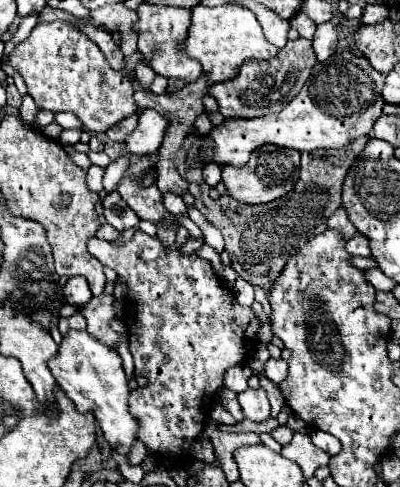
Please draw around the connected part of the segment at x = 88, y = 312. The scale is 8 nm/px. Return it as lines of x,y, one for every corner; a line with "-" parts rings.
93,297
83,309
81,309
83,317
87,322
86,330
89,335
98,339
101,343
109,345
111,349
115,349
119,335
111,329
111,319
115,317
115,309
113,309
113,297

